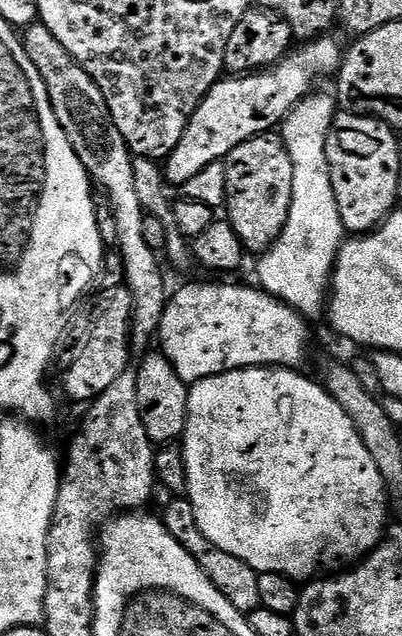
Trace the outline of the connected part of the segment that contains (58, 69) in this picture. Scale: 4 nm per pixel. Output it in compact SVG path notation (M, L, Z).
M40 24L28 27L24 31L23 41L31 64L39 68L39 76L43 76L43 84L47 84L47 96L51 100L55 120L59 120L67 132L67 140L71 140L71 148L75 148L75 156L79 156L85 165L92 185L98 191L101 189L109 194L107 204L115 216L115 246L121 249L118 251L125 269L125 285L133 297L131 346L134 351L148 351L149 341L152 338L154 341L160 331L165 303L171 297L171 290L165 287L165 274L161 271L163 262L158 251L153 250L143 236L143 220L147 215L135 193L134 155L123 140L123 132L115 128L115 120L107 108L107 100L99 84L95 84L95 80L71 56L71 52L67 52L67 48L63 48L63 44L59 44L59 40L55 40L55 36L51 36L51 32Z

